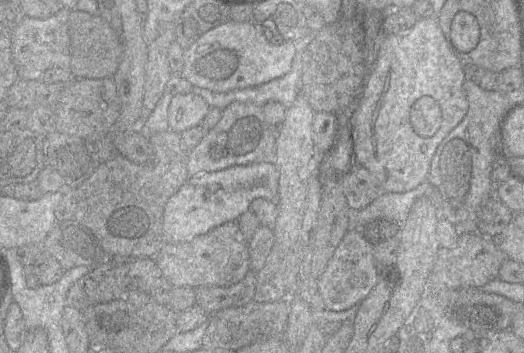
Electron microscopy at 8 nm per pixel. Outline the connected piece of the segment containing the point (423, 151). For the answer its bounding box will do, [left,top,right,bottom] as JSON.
[349,17,469,193]

